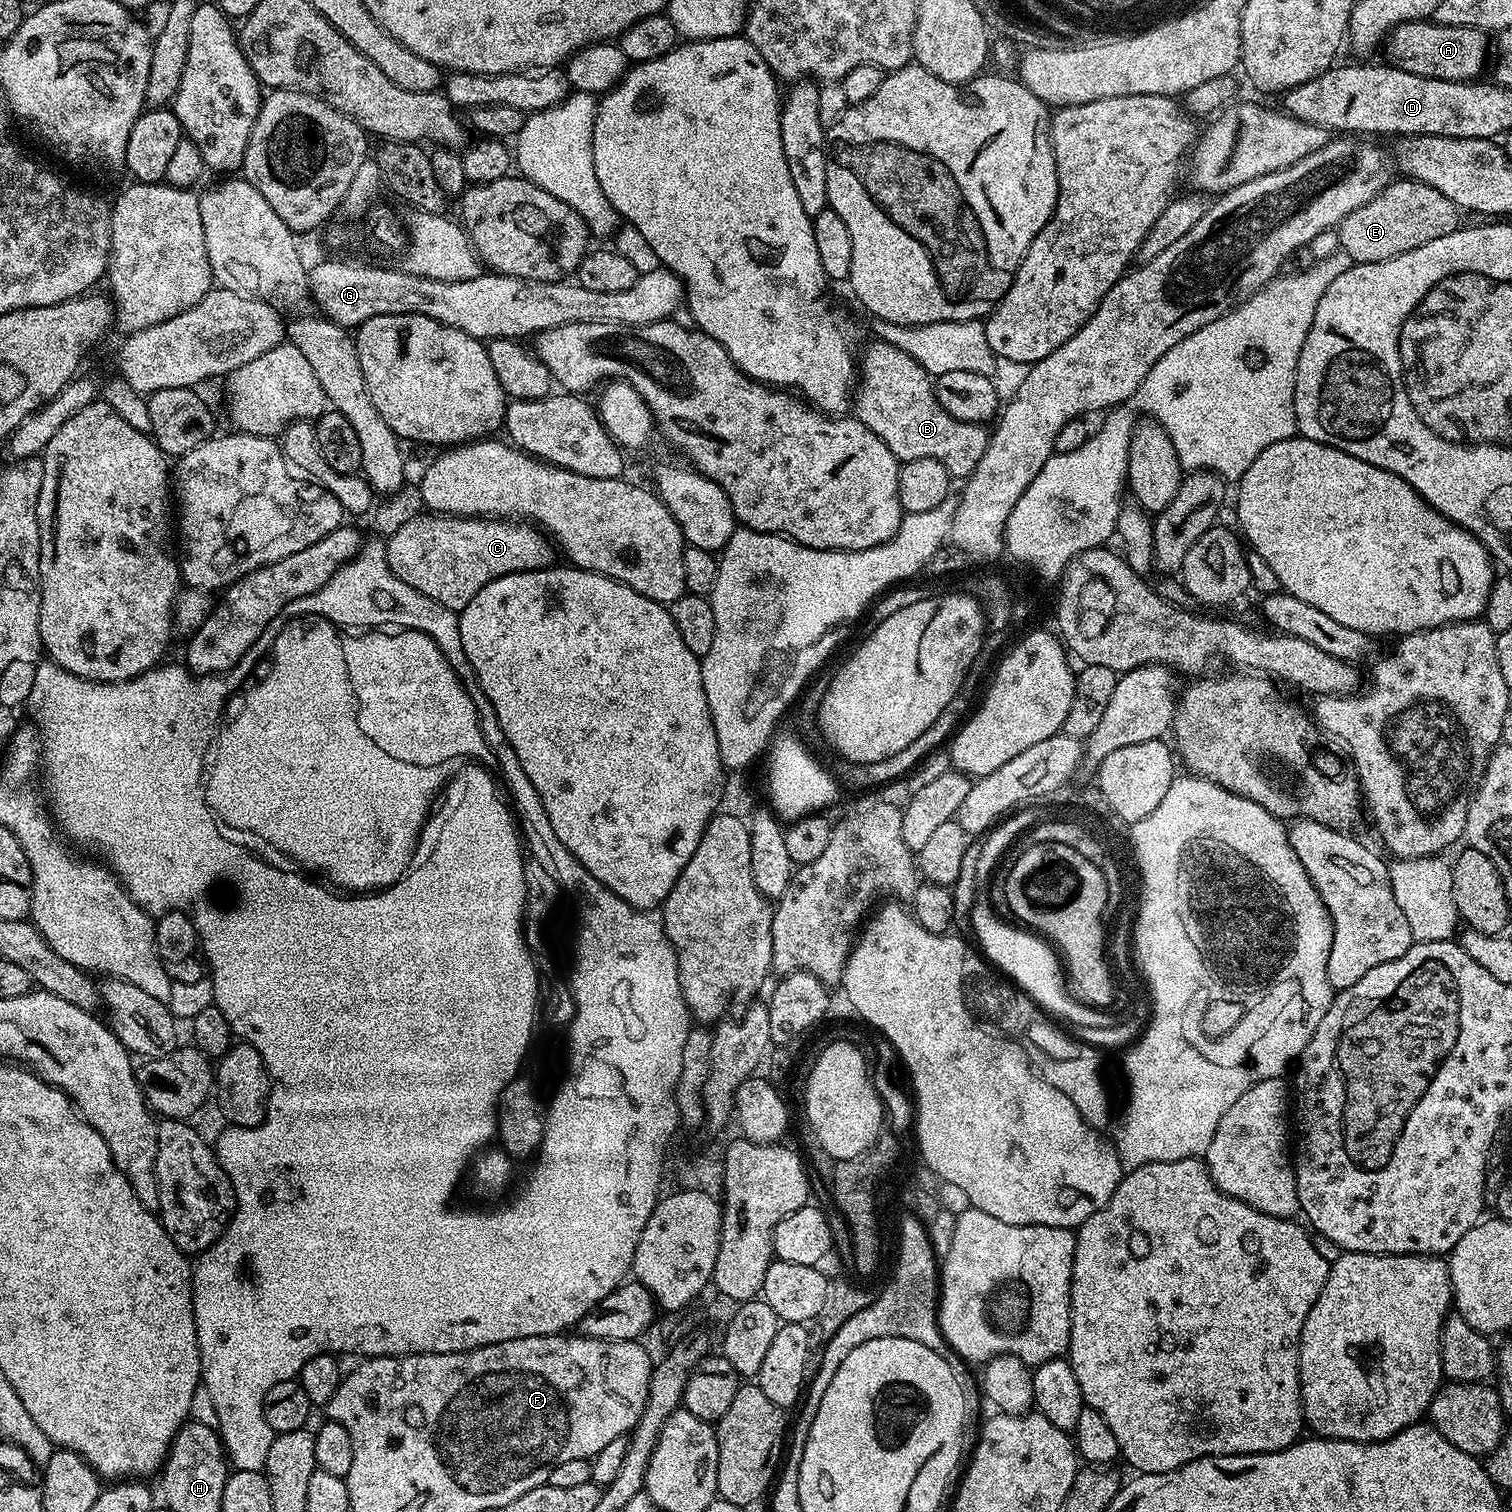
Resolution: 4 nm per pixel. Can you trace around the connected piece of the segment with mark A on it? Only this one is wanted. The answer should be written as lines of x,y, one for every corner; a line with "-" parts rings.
1431,19
1411,20
1405,24
1398,24
1382,45
1383,59
1391,62
1395,67
1406,70
1410,74
1418,74
1426,78
1439,80
1467,80
1475,81
1476,76
1484,68
1484,63
1490,60
1490,36
1483,28
1467,28
1466,26
1446,26

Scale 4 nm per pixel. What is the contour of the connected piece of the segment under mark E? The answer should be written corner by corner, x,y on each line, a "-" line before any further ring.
1396,178
1377,196
1370,198
1366,206
1358,206
1354,214
1346,214
1338,226
1340,247
1349,261
1358,264
1386,262
1390,258
1398,258
1398,254
1418,250
1418,246
1426,246
1426,242
1434,242
1434,238
1446,238
1446,234
1461,227
1460,216
1461,209
1456,208
1446,194
1434,190
1434,186

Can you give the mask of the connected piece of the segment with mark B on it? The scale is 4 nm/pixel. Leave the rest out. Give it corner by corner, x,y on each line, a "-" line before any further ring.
873,339
868,349
863,349
858,360
858,383
854,388
854,416
867,428
874,430
882,442
892,451
897,460
903,462
914,458
934,458
946,466
949,477
967,478
978,466
982,454
986,454
986,446
990,435
984,424
971,424
956,420
938,402
933,377
897,346
888,345
887,342

